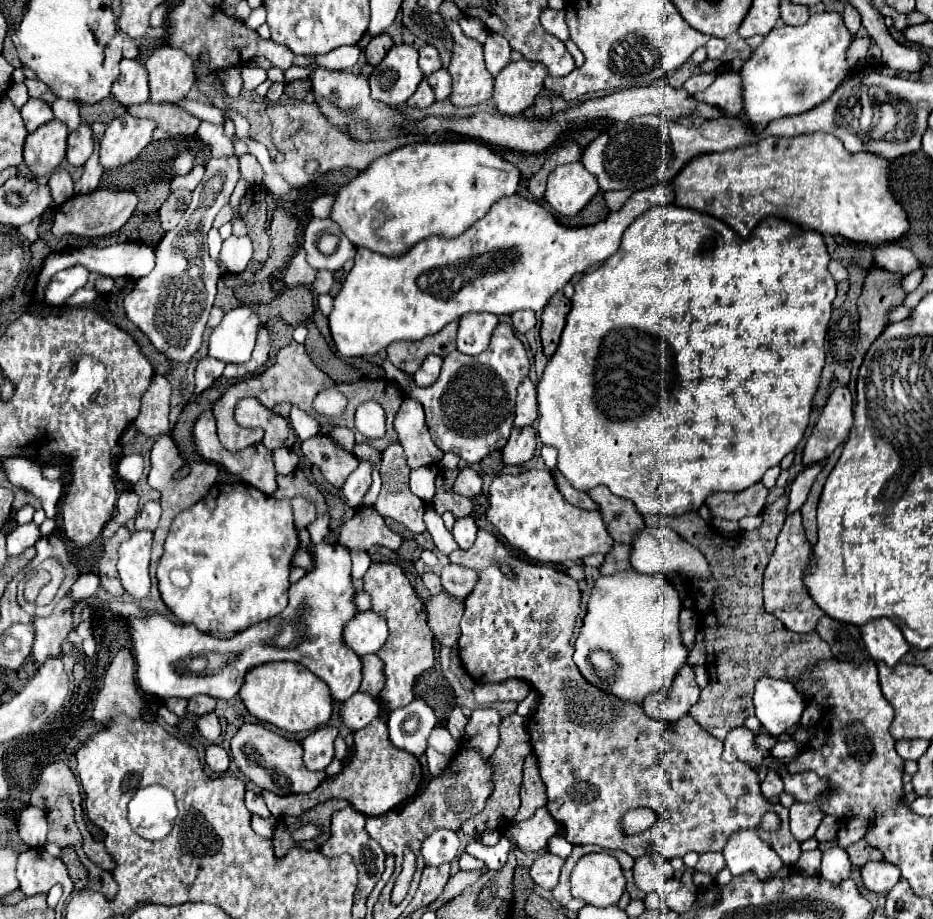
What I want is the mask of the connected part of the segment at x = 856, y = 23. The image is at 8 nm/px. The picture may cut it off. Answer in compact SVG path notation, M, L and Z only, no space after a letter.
M844 4L844 22L846 22L846 28L852 34L858 32L858 28L860 28L860 14L852 6L848 6L848 4Z

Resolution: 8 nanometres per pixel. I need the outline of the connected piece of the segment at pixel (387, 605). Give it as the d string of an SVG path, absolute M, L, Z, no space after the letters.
M372 562L368 572L364 574L364 590L370 594L372 612L380 614L388 622L388 640L382 650L378 650L378 658L384 662L384 690L380 692L380 702L386 710L404 708L414 700L414 682L416 678L434 666L434 636L426 624L426 612L422 600L416 596L404 572L390 562Z

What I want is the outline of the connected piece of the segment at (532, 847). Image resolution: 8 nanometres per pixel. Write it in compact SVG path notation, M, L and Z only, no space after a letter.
M538 808L536 814L524 822L518 822L508 830L508 838L522 852L540 852L546 848L552 834L560 830L558 822L546 808Z

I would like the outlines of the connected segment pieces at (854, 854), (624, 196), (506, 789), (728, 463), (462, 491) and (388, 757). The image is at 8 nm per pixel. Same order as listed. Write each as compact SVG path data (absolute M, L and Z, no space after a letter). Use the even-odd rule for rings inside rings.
M864 840L848 846L846 852L848 852L848 856L850 856L850 862L852 862L854 866L860 866L860 868L862 868L866 862L870 862L870 860L882 860L880 850L868 846L868 842L864 842Z
M618 190L618 192L606 192L606 204L608 204L608 208L610 210L618 210L626 200L628 200L628 196L632 194L634 190Z
M510 714L510 716L502 718L502 724L500 724L500 744L498 744L498 748L494 750L494 754L490 758L490 766L494 768L494 776L492 776L494 790L492 790L492 796L488 796L486 808L480 814L468 818L462 824L462 832L466 836L480 838L482 832L486 832L486 830L500 830L502 826L506 826L516 816L516 810L520 808L522 764L524 764L528 754L532 754L532 748L530 748L530 738L528 738L528 730L526 730L526 718L522 718L518 714Z
M660 204L646 210L642 218L636 218L628 226L620 248L606 258L602 266L584 274L574 286L572 310L562 332L560 346L548 360L538 382L538 436L542 444L558 450L558 470L578 490L586 492L604 484L612 494L632 500L640 514L670 516L696 512L714 492L740 492L760 482L768 468L778 466L786 454L796 450L810 420L812 398L818 390L820 372L824 368L824 342L832 301L836 296L836 282L828 272L828 262L830 254L824 238L812 230L798 230L786 220L768 218L754 228L748 238L740 238L722 220L704 212L680 208L676 204ZM644 458L652 458L652 462L646 462L644 466Z
M464 468L454 482L454 492L460 496L468 496L468 498L476 496L480 488L482 488L482 478L472 468Z
M382 718L372 720L370 726L354 732L354 756L348 766L342 768L338 776L332 780L326 778L316 790L308 794L290 794L290 796L278 796L268 790L262 792L264 802L268 810L274 816L300 816L302 812L318 806L320 802L326 802L330 798L342 798L348 800L358 812L366 816L382 816L394 806L402 804L404 800L412 798L416 794L416 770L422 770L416 756L410 752L404 752L396 748L388 738L388 728Z

